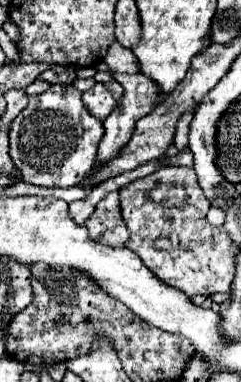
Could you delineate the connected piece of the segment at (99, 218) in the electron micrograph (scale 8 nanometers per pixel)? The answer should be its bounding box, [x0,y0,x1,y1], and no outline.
[85,191,129,247]

